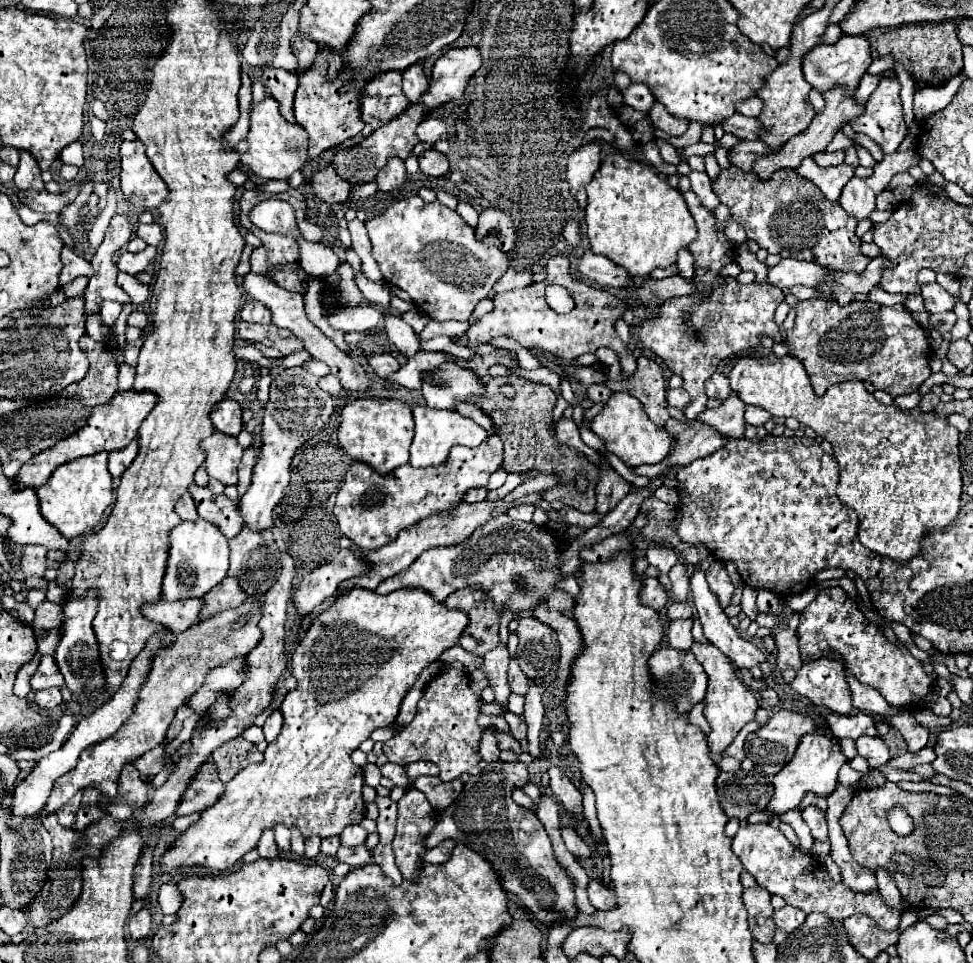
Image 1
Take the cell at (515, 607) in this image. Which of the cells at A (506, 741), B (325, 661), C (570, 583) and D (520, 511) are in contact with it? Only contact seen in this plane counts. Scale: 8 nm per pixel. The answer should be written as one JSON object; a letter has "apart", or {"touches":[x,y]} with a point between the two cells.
{"A":"apart","B":{"touches":[412,588]},"C":{"touches":[560,582]},"D":{"touches":[518,519]}}

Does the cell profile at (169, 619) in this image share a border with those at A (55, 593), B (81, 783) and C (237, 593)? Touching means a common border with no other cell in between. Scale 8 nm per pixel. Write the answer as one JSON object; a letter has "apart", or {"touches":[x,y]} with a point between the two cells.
{"A":"apart","B":{"touches":[186,629]},"C":{"touches":[199,610]}}

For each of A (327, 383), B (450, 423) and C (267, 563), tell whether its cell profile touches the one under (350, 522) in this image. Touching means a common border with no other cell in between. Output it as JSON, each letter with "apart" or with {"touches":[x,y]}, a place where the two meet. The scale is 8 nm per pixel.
{"A":"apart","B":{"touches":[448,454]},"C":"apart"}

